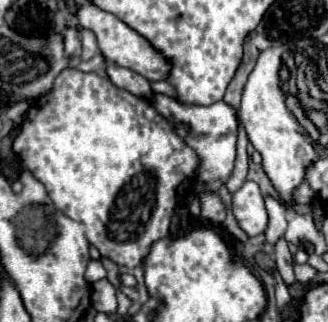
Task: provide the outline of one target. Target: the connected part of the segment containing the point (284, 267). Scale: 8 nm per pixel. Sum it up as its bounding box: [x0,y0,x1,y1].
[275,239,295,285]

